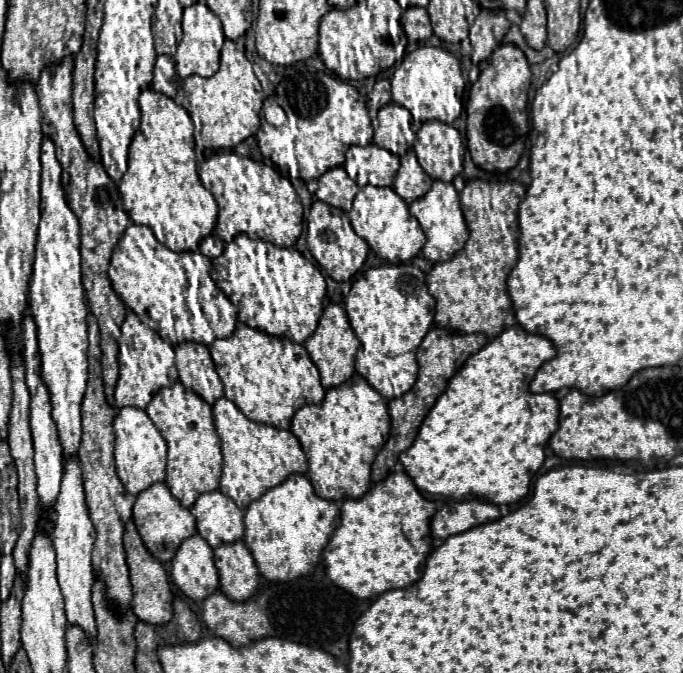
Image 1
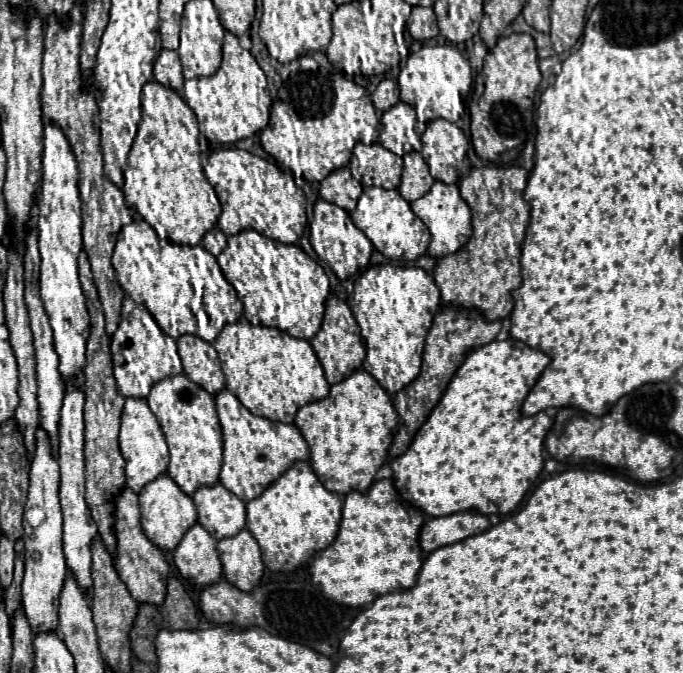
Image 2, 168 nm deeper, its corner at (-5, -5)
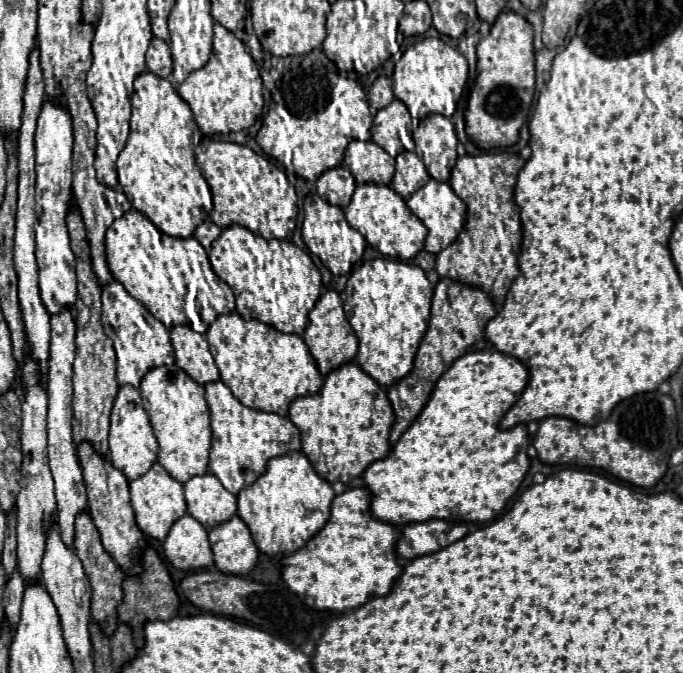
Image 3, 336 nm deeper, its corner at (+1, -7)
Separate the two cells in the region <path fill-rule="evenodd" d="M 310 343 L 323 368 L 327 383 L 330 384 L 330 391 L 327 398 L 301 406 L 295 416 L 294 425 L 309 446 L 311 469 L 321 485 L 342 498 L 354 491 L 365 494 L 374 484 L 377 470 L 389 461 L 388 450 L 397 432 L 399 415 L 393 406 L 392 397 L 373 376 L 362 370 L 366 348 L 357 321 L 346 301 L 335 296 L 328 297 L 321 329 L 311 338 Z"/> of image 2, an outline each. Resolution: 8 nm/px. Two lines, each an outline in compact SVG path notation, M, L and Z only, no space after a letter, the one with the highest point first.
M335 296L328 297L321 329L311 338L310 343L323 368L328 384L333 385L345 381L353 372L362 369L366 348L361 339L357 321L346 301Z
M360 369L353 372L345 381L330 385L327 398L301 406L295 416L294 425L300 430L309 446L311 469L321 485L329 492L344 498L349 492L367 493L374 484L377 470L388 463L388 450L397 432L399 415L393 406L392 397L383 390L373 376Z

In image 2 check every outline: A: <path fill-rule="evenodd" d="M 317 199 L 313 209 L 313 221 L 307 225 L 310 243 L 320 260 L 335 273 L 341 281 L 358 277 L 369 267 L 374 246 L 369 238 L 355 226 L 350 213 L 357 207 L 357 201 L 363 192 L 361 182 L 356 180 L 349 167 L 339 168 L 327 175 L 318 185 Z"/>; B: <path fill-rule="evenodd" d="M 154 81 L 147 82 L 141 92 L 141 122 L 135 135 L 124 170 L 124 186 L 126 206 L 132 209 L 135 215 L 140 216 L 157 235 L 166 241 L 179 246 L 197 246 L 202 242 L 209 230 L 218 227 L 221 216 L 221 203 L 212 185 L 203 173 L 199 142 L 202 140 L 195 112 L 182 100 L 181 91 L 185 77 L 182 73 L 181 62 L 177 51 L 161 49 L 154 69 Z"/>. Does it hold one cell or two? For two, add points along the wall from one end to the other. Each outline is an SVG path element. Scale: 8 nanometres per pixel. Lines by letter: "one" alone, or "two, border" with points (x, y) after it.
A: two, border (317, 196), (319, 195), (326, 201), (338, 205), (349, 213)
B: two, border (154, 81), (156, 80), (180, 93)

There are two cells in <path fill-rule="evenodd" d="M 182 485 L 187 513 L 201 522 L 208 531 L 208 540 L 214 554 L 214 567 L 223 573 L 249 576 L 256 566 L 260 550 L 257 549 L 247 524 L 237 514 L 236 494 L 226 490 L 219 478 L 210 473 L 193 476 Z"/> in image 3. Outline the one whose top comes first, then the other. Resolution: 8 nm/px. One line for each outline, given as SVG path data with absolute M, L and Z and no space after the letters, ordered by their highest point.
M215 474L193 476L182 485L187 513L201 522L207 531L237 514L236 494L226 490Z
M238 514L208 530L208 540L214 554L214 567L220 572L246 577L256 566L260 550L257 549L247 524Z

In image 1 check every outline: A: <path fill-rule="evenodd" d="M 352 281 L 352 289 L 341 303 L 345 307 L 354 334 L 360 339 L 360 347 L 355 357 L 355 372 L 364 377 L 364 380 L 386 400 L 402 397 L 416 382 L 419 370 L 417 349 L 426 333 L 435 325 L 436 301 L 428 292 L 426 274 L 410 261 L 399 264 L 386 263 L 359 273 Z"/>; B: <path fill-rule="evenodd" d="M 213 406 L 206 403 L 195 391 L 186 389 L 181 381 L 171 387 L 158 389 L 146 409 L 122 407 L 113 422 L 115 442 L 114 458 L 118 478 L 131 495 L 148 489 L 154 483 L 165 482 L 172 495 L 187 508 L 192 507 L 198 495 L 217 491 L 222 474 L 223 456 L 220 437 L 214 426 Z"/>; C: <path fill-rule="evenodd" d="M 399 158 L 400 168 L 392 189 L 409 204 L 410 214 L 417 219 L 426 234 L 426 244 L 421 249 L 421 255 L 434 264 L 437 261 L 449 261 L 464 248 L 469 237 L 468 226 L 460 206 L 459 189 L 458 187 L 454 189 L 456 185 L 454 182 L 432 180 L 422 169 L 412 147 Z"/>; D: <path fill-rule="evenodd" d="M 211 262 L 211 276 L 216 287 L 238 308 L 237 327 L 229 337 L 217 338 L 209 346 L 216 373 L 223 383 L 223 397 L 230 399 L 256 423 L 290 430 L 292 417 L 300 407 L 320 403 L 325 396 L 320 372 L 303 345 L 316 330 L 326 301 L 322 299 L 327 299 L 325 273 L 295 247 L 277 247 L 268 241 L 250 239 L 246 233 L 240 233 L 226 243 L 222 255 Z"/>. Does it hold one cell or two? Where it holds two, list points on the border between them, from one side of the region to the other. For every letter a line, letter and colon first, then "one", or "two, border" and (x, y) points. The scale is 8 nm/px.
A: one
B: two, border (145, 409), (147, 416), (166, 443), (165, 481)
C: two, border (433, 180), (426, 192), (408, 203)
D: two, border (238, 323), (245, 323), (274, 336), (287, 337), (302, 344)

